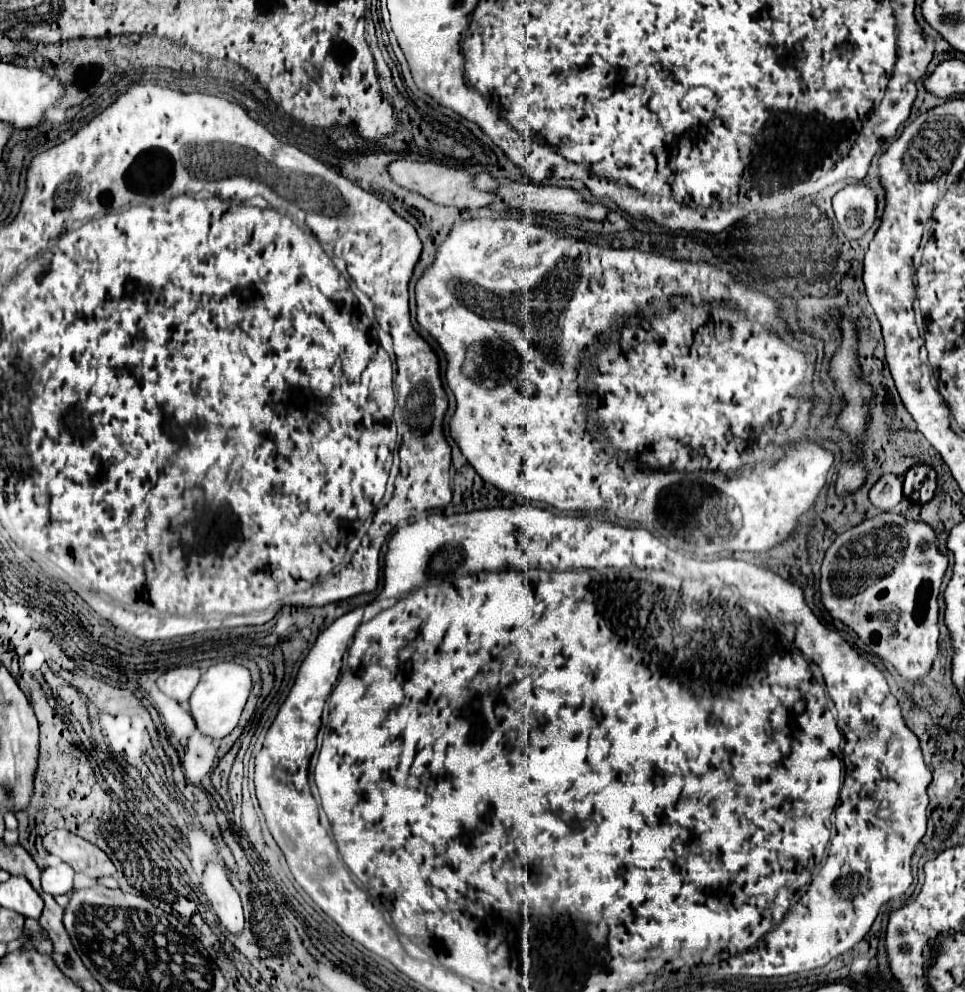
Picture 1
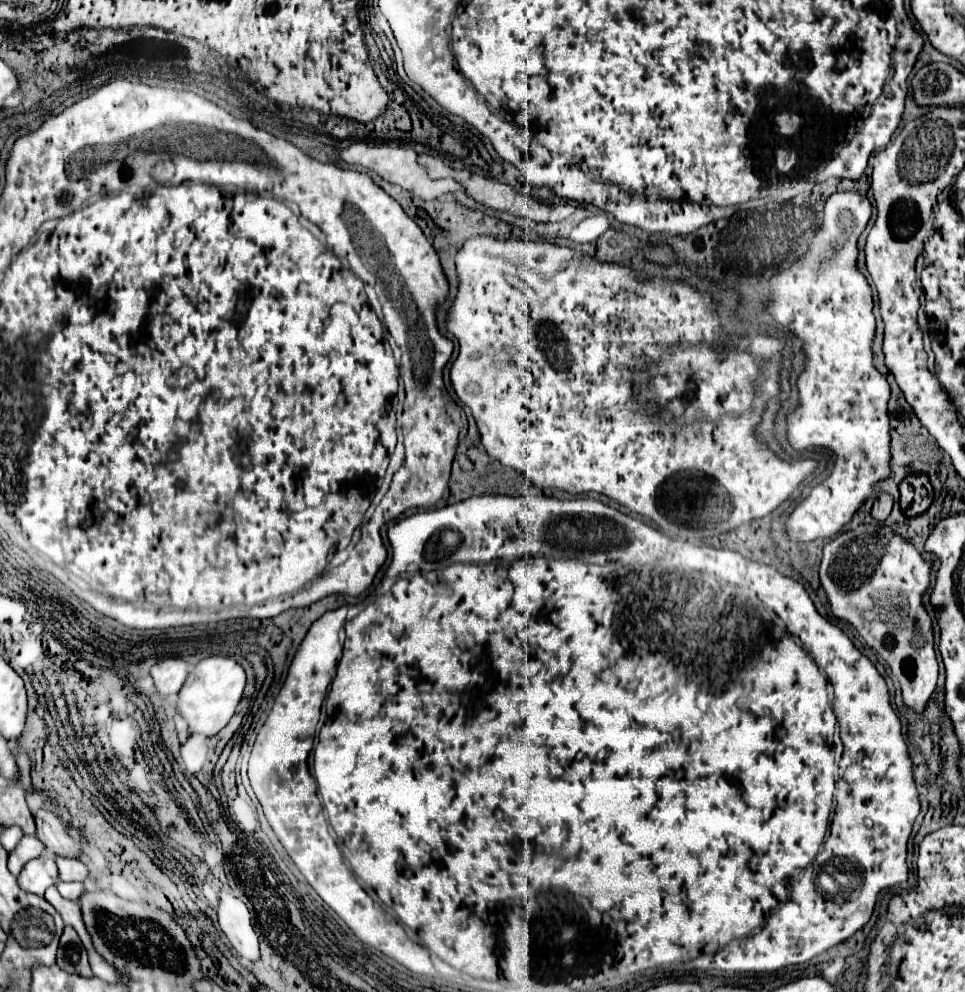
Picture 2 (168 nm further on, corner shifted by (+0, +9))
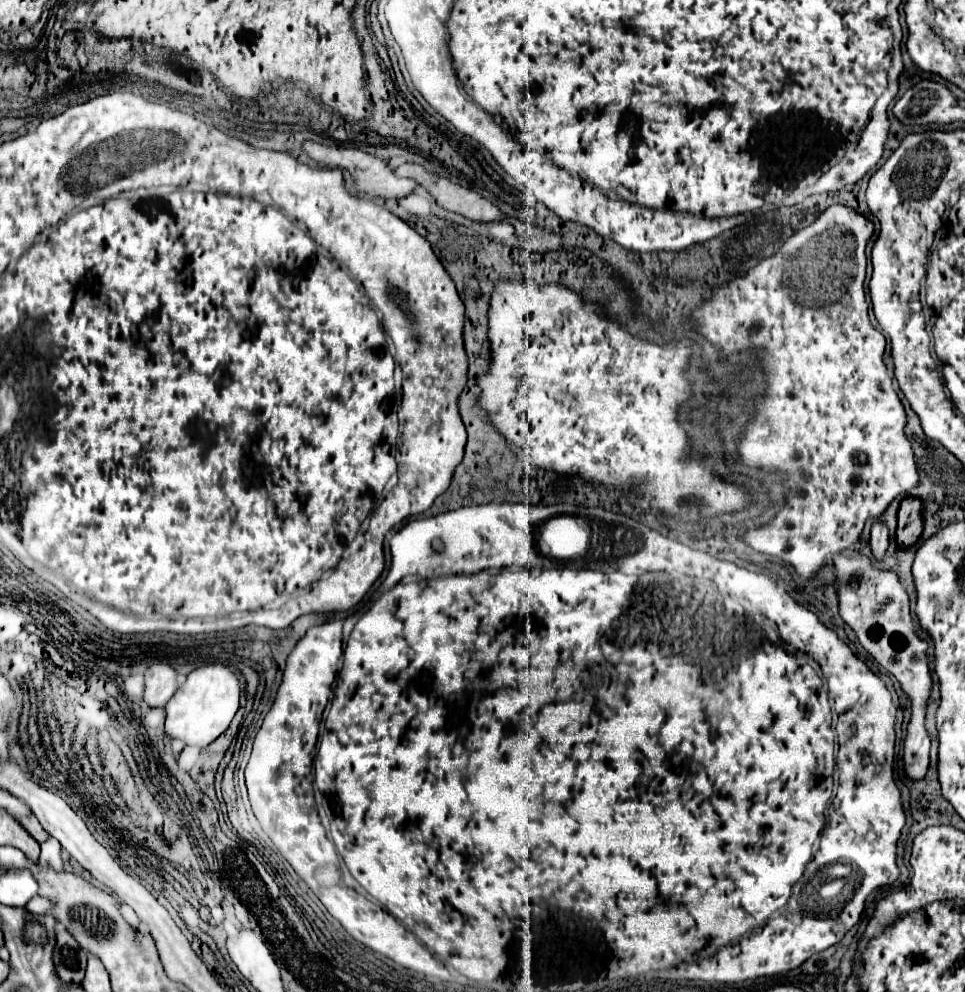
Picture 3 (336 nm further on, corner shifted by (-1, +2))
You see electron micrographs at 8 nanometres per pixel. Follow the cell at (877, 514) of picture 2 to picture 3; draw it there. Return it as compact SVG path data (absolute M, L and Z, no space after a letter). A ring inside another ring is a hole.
M876 520L876 522L872 524L870 544L872 544L874 556L882 556L884 550L888 548L888 526L884 524L884 520Z

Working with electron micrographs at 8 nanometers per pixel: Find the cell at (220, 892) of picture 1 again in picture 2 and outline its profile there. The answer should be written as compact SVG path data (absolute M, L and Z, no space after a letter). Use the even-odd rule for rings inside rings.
M229 891L221 893L219 927L239 957L251 963L259 961L259 939L251 925L249 909L241 899L237 899Z

